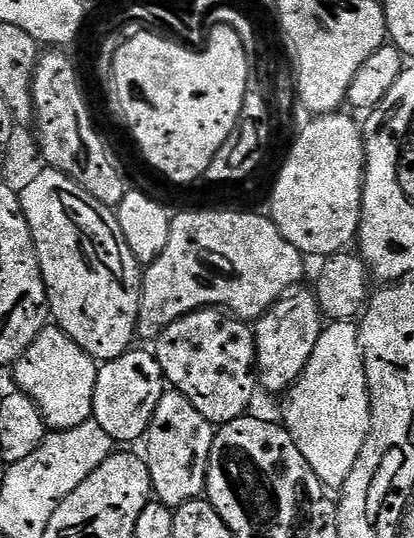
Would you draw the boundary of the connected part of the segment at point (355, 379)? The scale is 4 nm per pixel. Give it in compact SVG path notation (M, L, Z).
M333 320L324 327L319 345L313 350L305 370L290 389L287 398L287 409L284 410L281 420L293 442L297 442L297 450L301 450L305 462L309 462L313 474L317 474L324 488L342 489L343 483L357 466L367 437L371 435L371 390L367 385L367 371L359 341L358 323L350 320Z

